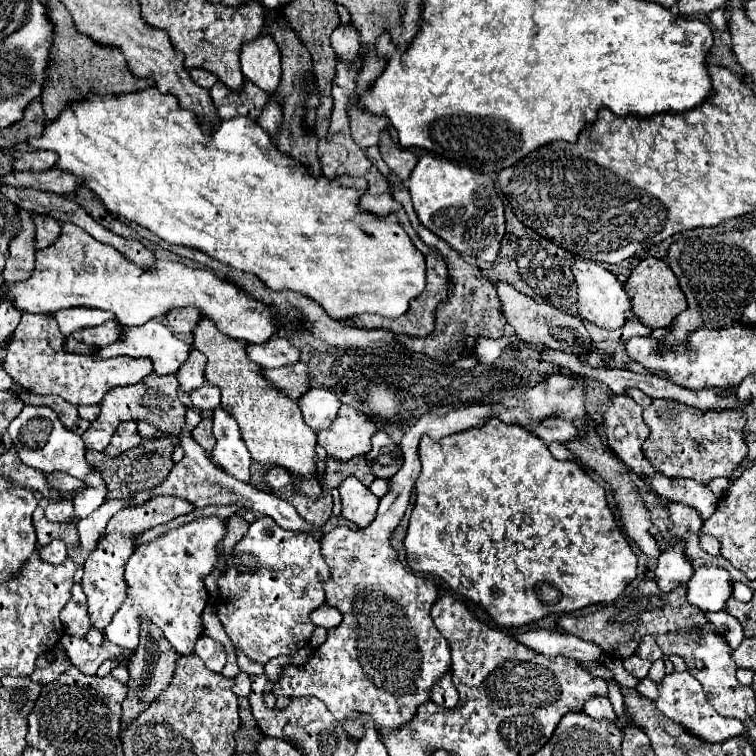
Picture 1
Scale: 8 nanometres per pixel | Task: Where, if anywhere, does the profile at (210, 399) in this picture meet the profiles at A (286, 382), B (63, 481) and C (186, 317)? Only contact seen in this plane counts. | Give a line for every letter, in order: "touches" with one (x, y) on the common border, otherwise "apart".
A: apart
B: apart
C: apart

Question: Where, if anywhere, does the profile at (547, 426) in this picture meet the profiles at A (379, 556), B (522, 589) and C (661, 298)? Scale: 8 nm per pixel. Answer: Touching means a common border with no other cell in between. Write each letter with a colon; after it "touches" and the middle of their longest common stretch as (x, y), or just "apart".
A: touches (558, 416)
B: touches (538, 437)
C: apart

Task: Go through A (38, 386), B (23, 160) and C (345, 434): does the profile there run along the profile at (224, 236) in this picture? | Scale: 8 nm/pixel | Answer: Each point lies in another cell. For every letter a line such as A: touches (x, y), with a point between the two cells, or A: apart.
A: apart
B: touches (49, 150)
C: apart

